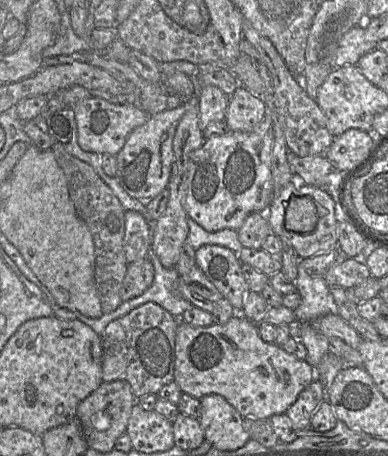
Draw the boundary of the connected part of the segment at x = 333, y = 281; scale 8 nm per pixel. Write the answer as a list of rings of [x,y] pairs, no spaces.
[[[346,258],[332,265],[324,277],[328,284],[353,288],[371,277],[371,273],[364,260]]]

